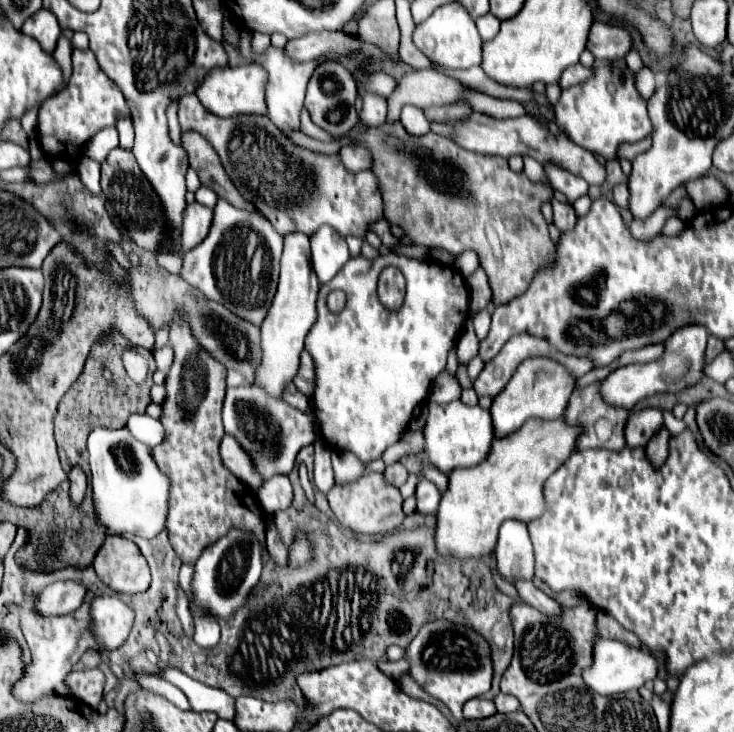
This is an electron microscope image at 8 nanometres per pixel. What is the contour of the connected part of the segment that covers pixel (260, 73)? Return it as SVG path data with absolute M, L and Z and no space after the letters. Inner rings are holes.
M244 64L236 68L222 66L222 68L212 68L212 72L204 76L200 86L196 88L196 96L200 98L202 106L216 116L266 114L264 86L266 86L266 72L256 64Z

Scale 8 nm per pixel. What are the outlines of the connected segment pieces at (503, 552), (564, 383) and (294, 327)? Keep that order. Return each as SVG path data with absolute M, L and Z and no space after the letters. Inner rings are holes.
M506 520L494 548L498 570L508 580L530 580L534 576L534 548L526 522Z
M534 356L524 360L508 386L502 390L500 396L494 398L492 402L492 420L494 420L494 430L498 438L508 436L510 432L518 430L528 418L540 418L540 420L556 420L562 418L570 394L576 388L576 378L556 360L546 358L546 356Z
M306 234L284 236L284 252L280 260L280 282L272 306L262 322L262 362L256 370L256 384L270 396L280 398L284 388L298 372L304 338L316 322L316 294L320 282L310 264L310 238Z

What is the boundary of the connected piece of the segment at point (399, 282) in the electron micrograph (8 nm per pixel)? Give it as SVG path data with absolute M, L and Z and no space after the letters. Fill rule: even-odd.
M394 266L384 268L380 274L380 282L378 282L380 302L390 310L398 310L404 302L404 292L406 292L406 282L400 270Z

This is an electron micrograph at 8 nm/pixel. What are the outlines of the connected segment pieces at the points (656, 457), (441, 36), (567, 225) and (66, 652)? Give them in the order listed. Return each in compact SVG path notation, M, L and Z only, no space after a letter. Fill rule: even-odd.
M662 428L658 432L658 436L654 436L646 446L646 456L654 468L660 468L668 458L668 438L670 436L668 436L666 428Z
M460 2L438 6L428 20L416 26L412 40L420 52L424 52L430 60L436 60L446 68L472 68L482 64L482 38L476 30L474 20Z
M552 200L552 210L554 210L554 226L560 230L560 232L568 232L576 226L576 212L572 206L568 204L562 204L558 200Z
M88 592L80 608L76 608L72 614L62 614L62 616L42 616L36 610L36 596L32 596L32 594L24 594L24 598L18 602L20 630L32 652L32 664L26 668L26 674L20 680L20 686L16 686L16 690L14 690L14 694L22 702L34 702L34 700L42 698L46 692L66 696L68 690L64 686L64 676L72 670L72 664L76 664L86 650L104 652L104 644L96 638L96 634L92 630L90 608L92 608L94 598L96 598L96 594Z

